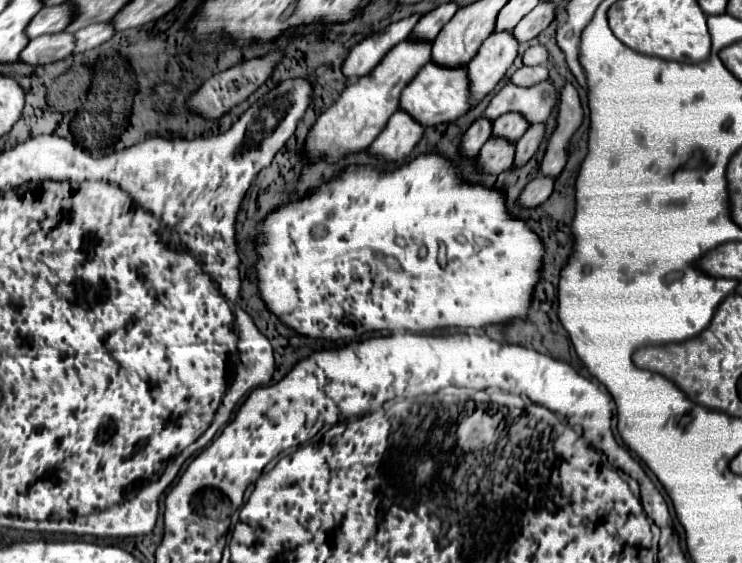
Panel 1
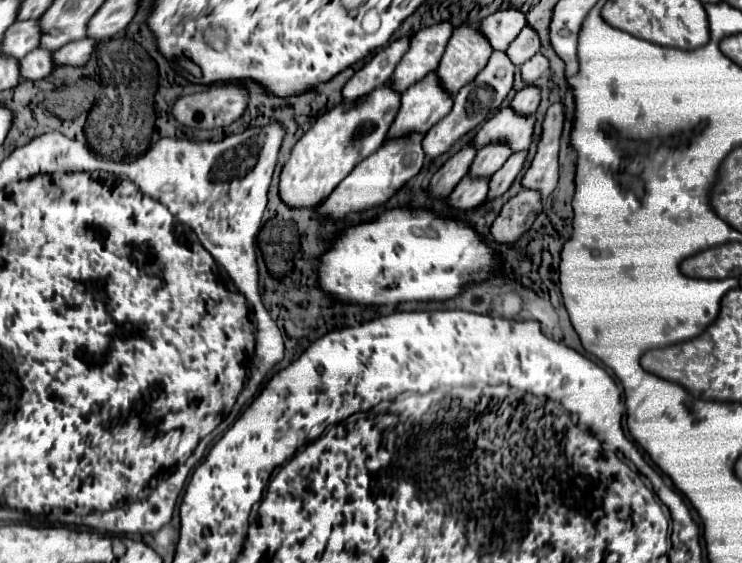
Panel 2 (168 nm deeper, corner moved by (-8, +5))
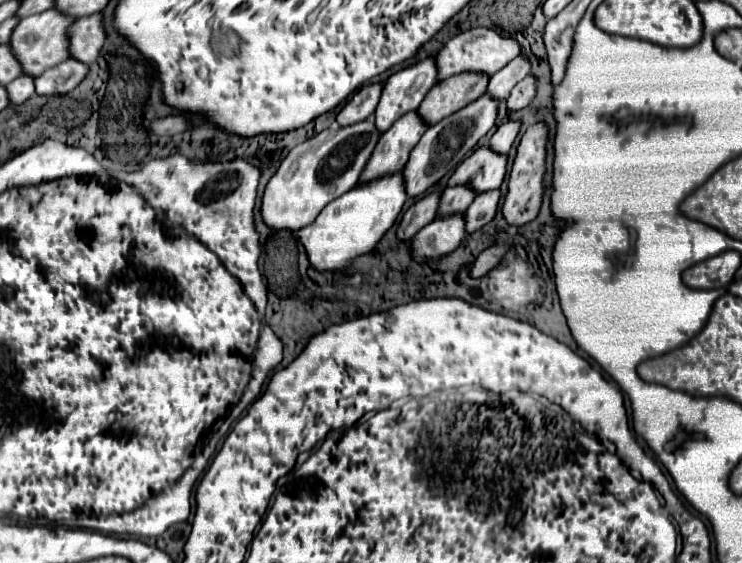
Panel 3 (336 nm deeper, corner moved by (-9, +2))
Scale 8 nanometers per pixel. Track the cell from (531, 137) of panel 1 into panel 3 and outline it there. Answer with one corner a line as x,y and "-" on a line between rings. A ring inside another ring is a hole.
487,190
483,194
479,194
473,204
465,210
465,218
467,218
467,232
475,232
479,228
483,228
487,222
493,220
495,212
497,212
497,204
501,198
501,190

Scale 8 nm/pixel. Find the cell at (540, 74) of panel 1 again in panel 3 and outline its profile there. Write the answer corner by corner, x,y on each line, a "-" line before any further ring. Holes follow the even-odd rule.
509,120
509,122
501,124
501,126
497,128
497,132
491,136
489,146
495,148
495,152
503,152
503,154
509,152
509,148
511,148
511,144
515,142
519,130
521,130
521,122
519,122
519,120

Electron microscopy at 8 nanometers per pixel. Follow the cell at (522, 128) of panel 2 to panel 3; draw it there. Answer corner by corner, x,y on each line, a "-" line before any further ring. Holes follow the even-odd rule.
479,146
465,158
449,178
451,186
469,184
479,194
485,190
499,188
507,174
507,154
499,154
489,146

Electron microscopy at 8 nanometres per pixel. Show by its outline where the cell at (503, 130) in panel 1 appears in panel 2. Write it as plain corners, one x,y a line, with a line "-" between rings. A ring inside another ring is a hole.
492,143
484,149
480,149
470,165
470,171
468,175
470,177
492,177
504,163
506,159
510,157
510,149
506,145
500,145
500,143

